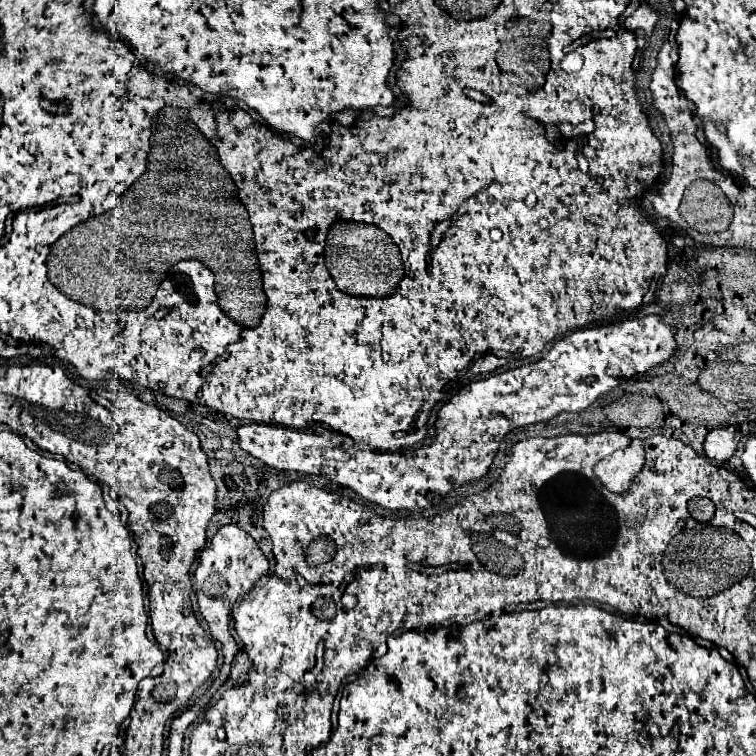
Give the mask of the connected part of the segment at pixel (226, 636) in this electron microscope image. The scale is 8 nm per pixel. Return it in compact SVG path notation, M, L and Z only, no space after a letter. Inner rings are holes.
M224 525L218 529L218 533L212 537L210 545L202 551L200 563L196 567L196 597L198 597L198 609L202 617L208 621L210 635L220 641L222 647L238 647L234 637L230 635L230 619L232 609L238 605L238 601L256 585L256 581L266 575L268 571L268 559L260 551L258 543L244 533L236 525Z

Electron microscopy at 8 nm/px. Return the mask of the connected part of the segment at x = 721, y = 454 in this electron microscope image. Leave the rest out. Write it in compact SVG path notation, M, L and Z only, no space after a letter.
M720 427L720 429L708 431L704 441L706 457L716 461L728 461L736 451L738 437L740 433L736 431L736 427Z

